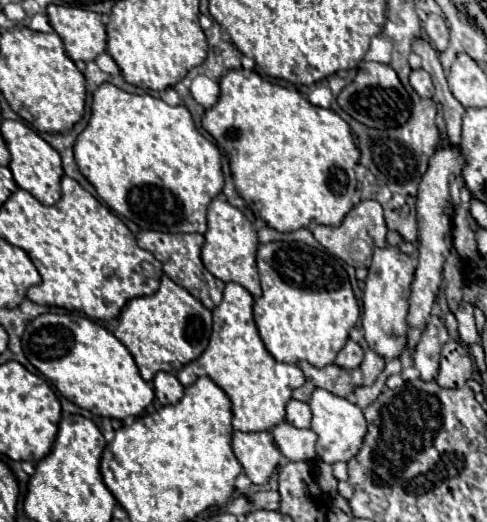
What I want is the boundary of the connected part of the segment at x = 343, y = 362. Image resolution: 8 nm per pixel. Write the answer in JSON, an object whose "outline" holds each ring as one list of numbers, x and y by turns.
{"outline":[[348,339,344,349,336,357,336,365,344,367,344,369,354,369,354,367,358,367,362,363,362,359,364,359,364,349,360,347,360,343]]}

